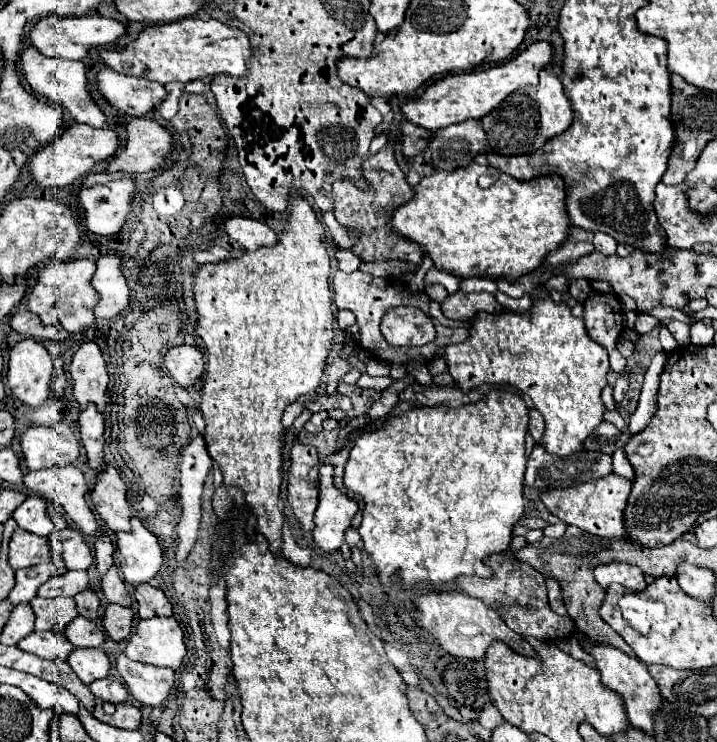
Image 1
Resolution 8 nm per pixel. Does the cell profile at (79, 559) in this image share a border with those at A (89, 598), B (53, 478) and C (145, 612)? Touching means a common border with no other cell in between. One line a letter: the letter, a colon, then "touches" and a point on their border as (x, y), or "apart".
A: apart
B: touches (79, 531)
C: apart

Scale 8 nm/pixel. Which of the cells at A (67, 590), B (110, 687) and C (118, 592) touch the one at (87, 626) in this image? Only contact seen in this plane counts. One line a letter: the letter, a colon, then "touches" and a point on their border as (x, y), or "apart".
A: apart
B: apart
C: apart

